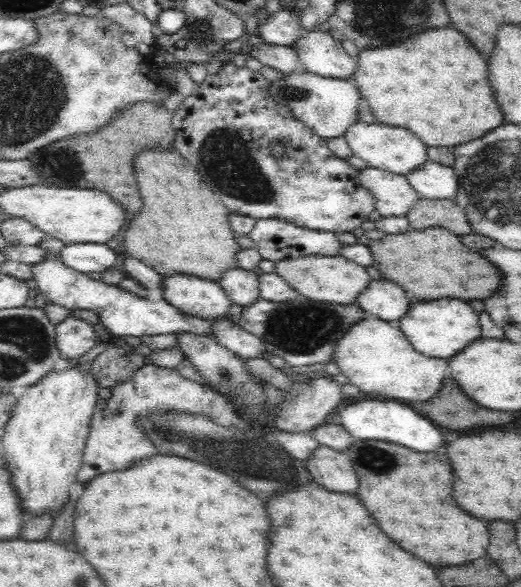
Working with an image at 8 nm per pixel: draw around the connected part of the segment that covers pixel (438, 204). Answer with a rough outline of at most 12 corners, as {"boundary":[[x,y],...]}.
{"boundary":[[418,198],[405,214],[410,229],[471,233],[453,199]]}

